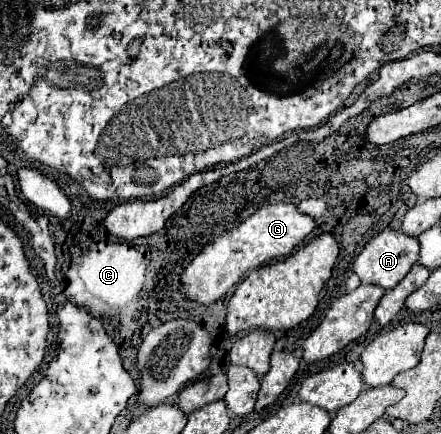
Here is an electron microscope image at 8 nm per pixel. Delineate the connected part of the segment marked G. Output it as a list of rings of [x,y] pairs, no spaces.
[[[275,203],[265,205],[259,211],[255,211],[251,217],[247,217],[237,227],[225,231],[223,235],[215,237],[211,243],[207,243],[201,253],[183,269],[181,273],[181,285],[179,291],[201,305],[211,305],[225,297],[229,289],[241,279],[267,263],[269,259],[281,259],[293,253],[297,245],[315,229],[315,221],[303,213],[297,211],[293,203]]]

